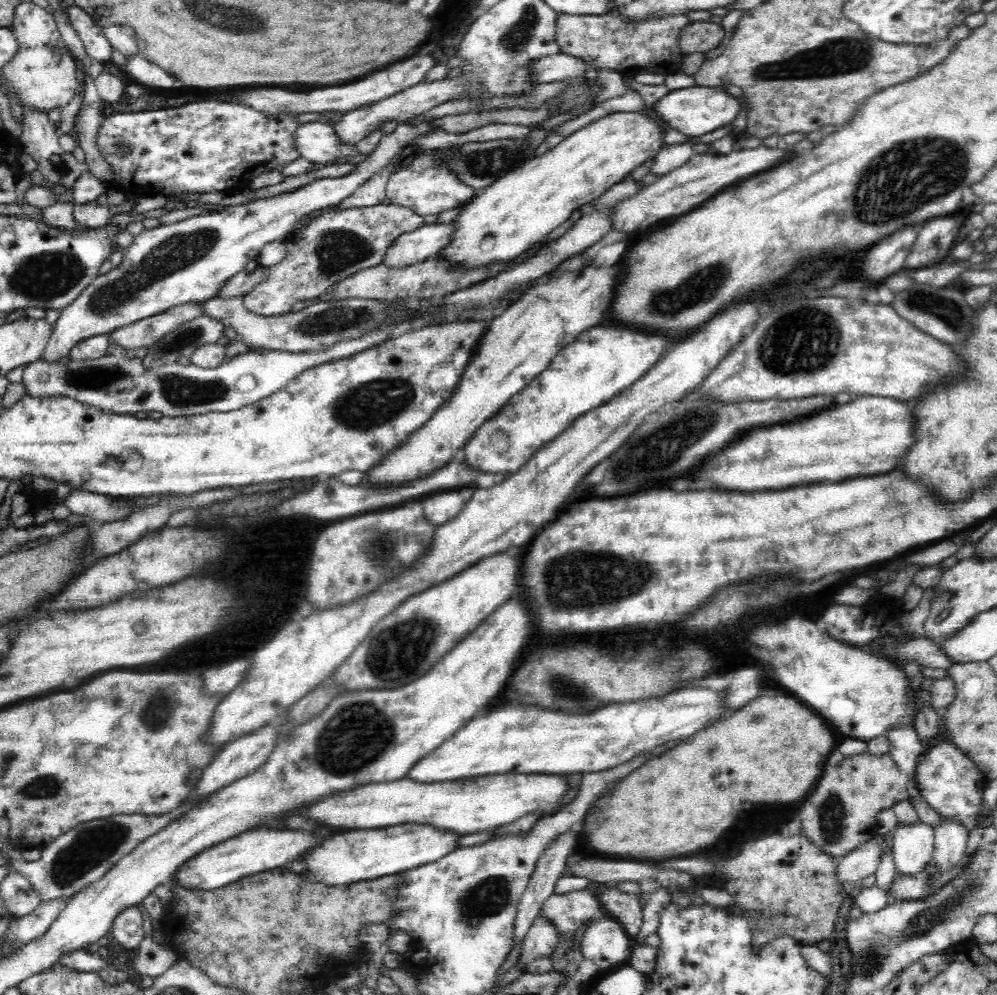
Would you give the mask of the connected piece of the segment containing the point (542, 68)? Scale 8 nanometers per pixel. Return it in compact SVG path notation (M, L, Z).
M560 54L541 58L531 67L534 83L558 82L559 79L576 78L586 72L586 63L582 59Z

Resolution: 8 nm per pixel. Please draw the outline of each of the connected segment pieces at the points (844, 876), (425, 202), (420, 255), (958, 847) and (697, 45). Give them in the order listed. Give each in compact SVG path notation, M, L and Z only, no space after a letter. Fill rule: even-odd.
M882 835L865 840L846 856L836 861L836 873L840 881L854 882L875 874L880 860L882 860Z
M456 143L441 149L423 151L407 165L395 169L390 176L386 191L387 198L392 200L391 204L404 206L426 218L426 216L438 216L446 210L454 210L469 203L477 190L462 183L455 172L446 165L446 154L460 146Z
M451 224L422 225L396 237L388 252L382 257L381 265L407 267L434 258L447 245Z
M943 821L934 828L932 861L936 863L938 874L954 870L965 857L968 832L957 822Z
M696 21L685 25L680 32L679 44L684 55L694 52L706 53L716 49L725 32L720 24L712 21Z

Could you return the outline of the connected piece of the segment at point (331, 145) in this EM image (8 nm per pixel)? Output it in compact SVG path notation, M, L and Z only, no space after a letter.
M317 122L302 123L296 134L296 149L306 162L330 162L342 156L352 156L354 145L342 143L333 126Z

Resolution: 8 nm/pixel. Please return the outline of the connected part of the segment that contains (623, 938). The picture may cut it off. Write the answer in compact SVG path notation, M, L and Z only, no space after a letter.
M610 916L594 918L583 933L581 952L596 963L599 970L628 964L633 938Z

